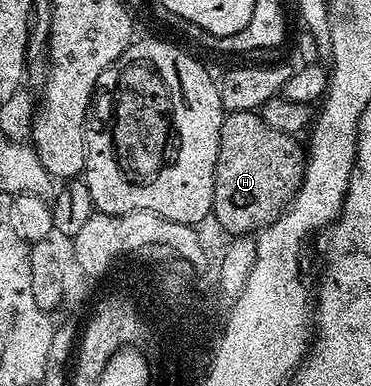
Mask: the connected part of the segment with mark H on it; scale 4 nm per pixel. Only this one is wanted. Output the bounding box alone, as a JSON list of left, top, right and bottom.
[213,134,305,236]

